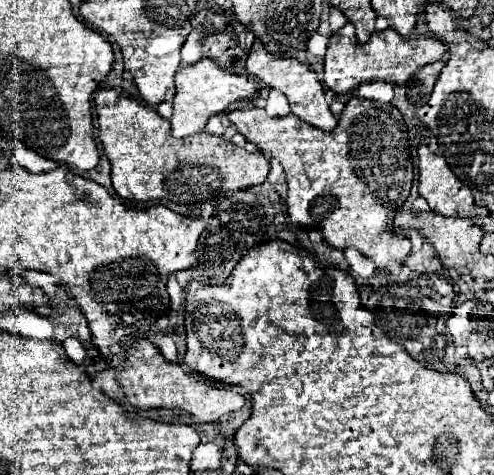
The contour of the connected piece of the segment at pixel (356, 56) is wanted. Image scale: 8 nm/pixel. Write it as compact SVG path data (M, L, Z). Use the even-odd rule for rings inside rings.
M347 24L339 32L331 34L325 54L323 80L325 86L335 94L347 94L357 86L361 86L363 82L373 82L373 80L381 80L389 84L405 84L419 68L439 62L443 58L443 52L445 46L435 38L425 38L425 36L403 38L395 34L395 30L391 28L383 32L375 32L367 44L359 46L355 38L355 28Z

